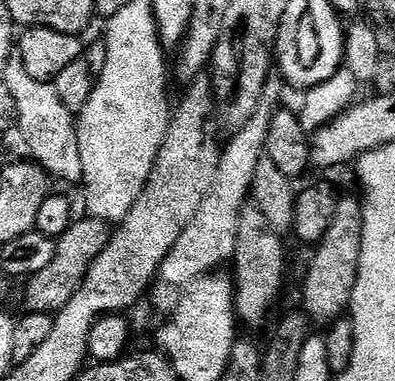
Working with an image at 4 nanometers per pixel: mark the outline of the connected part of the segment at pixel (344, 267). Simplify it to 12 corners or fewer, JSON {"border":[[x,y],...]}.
{"border":[[342,194],[305,275],[303,310],[332,325],[350,310],[363,203]]}

